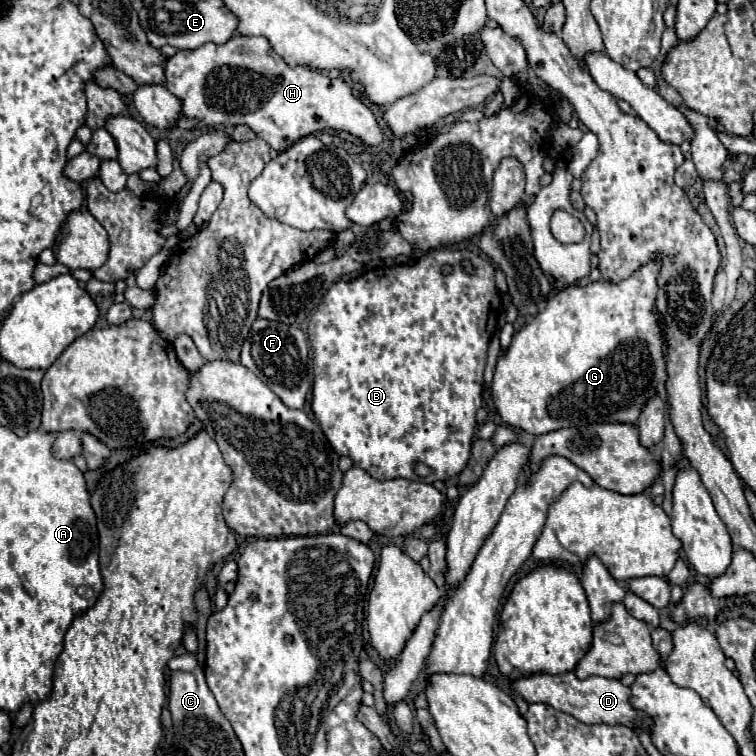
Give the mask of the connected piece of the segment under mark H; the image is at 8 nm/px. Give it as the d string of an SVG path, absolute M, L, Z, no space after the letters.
M234 35L226 45L206 43L206 45L198 47L198 49L192 49L192 51L178 51L178 53L172 55L172 57L168 59L168 63L166 63L166 89L182 101L182 113L184 113L184 117L198 117L198 119L200 119L200 127L234 127L234 125L246 123L248 127L252 127L252 129L256 131L256 135L258 135L260 139L264 139L264 141L266 141L272 149L276 149L276 151L284 151L288 145L294 145L300 137L306 137L306 135L312 135L312 133L322 133L322 131L348 131L348 133L360 137L366 145L378 147L378 145L382 143L382 129L380 129L380 125L376 123L372 111L370 111L360 99L354 97L354 93L352 93L352 89L350 89L348 85L346 85L346 91L344 91L344 93L328 93L328 91L324 91L324 89L330 89L330 87L328 87L330 83L334 85L334 91L336 91L336 85L340 85L340 87L346 85L342 79L330 79L326 73L318 73L318 71L314 71L314 69L310 69L310 67L302 67L302 65L290 67L290 65L270 47L270 41L268 41L266 37L244 37L244 35Z

